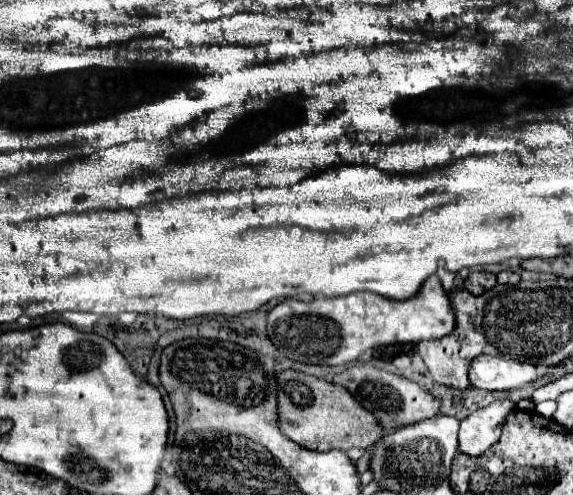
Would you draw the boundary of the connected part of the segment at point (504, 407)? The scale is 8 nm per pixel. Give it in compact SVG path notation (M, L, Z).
M493 401L491 405L477 409L475 413L461 419L459 451L467 455L483 455L499 441L503 417L507 417L511 411L515 411L515 403Z

